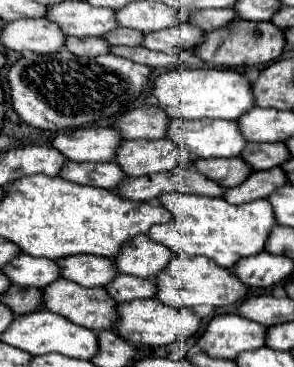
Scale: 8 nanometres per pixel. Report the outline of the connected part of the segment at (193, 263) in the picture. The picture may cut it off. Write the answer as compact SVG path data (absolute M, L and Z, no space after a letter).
M185 255L173 257L167 263L167 267L155 277L153 283L157 285L157 299L177 309L195 307L195 305L223 307L229 303L243 301L249 291L249 287L243 285L229 269L221 269L219 265L213 265L213 261L209 261L207 257L185 257Z

